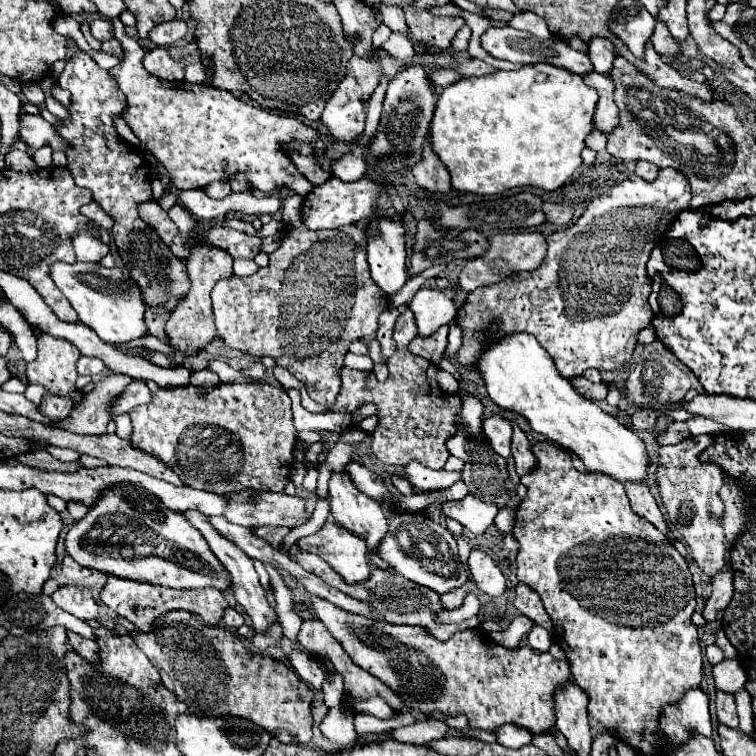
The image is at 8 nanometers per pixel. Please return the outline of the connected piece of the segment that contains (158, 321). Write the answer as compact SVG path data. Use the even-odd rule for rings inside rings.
M148 309L146 311L146 315L144 315L144 319L146 319L146 331L148 331L148 335L152 335L152 337L158 337L162 343L166 343L166 335L164 335L164 325L166 325L166 321L168 321L168 317L170 317L170 313L166 311L166 309Z

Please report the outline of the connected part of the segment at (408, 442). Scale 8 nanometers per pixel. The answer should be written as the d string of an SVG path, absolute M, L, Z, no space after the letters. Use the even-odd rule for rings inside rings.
M412 311L402 313L396 319L396 327L392 333L392 339L396 341L396 351L394 355L386 361L390 375L384 383L376 383L374 387L368 389L366 379L370 371L354 371L350 367L342 367L342 391L338 393L338 403L334 407L320 405L308 397L304 391L304 383L300 383L294 375L290 375L284 367L274 367L274 379L282 385L282 389L298 389L302 395L302 407L310 413L326 413L326 411L342 411L342 413L353 413L360 405L372 403L376 405L376 415L378 415L378 427L372 433L372 453L388 465L402 467L410 461L418 461L430 469L442 469L448 451L446 451L446 439L454 431L454 415L460 413L461 399L458 394L448 395L440 389L436 381L438 367L414 353L410 353L408 343L416 337L416 327L414 327L414 315ZM436 445L436 451L430 447Z

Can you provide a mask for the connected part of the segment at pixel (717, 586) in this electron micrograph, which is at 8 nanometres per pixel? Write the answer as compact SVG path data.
M726 565L726 569L716 575L712 587L714 587L714 591L712 591L712 595L708 597L706 607L704 607L704 611L702 611L706 623L714 621L714 619L718 617L718 613L724 611L724 609L728 607L730 599L732 599L734 589L732 589L732 569L730 569L730 565Z

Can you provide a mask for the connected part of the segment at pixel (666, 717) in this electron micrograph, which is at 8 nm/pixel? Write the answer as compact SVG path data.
M700 689L688 691L674 707L662 711L662 735L674 743L690 737L690 731L712 737L712 723L708 711L708 695Z

